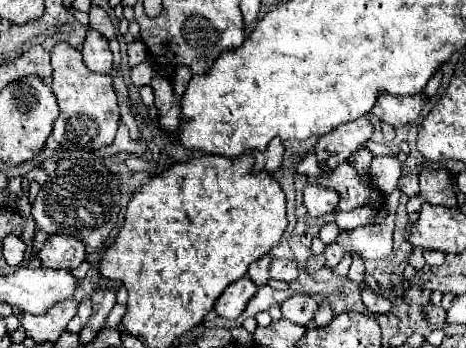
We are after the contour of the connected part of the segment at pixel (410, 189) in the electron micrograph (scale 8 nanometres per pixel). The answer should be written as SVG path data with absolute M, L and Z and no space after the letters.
M417 174L401 176L399 186L401 186L401 190L403 190L407 196L417 196L417 194L419 194L419 180L417 180Z

